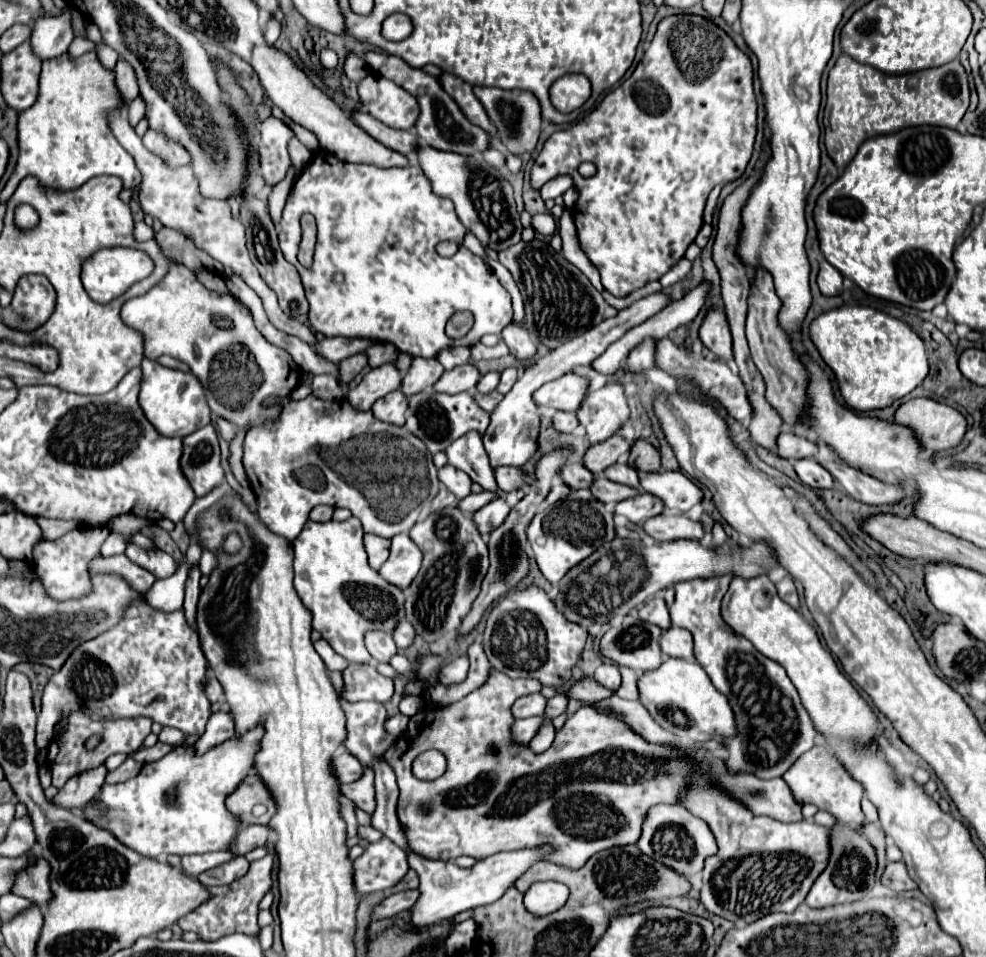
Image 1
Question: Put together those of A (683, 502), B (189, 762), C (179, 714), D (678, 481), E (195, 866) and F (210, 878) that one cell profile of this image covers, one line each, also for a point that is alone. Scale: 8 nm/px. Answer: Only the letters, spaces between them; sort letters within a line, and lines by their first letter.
A D
B
C
E
F

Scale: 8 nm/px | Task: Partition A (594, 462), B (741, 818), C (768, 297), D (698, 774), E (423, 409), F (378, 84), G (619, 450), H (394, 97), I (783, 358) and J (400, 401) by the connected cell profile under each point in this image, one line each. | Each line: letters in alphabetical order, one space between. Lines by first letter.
A G
B D
C I
E
F H
J

